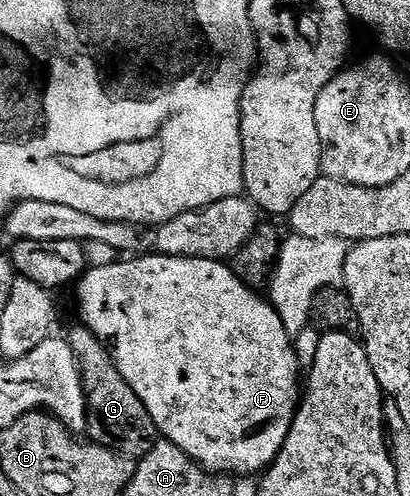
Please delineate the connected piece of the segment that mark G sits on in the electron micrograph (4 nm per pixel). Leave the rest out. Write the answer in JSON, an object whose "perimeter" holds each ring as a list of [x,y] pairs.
{"perimeter":[[[76,325],[67,334],[69,348],[77,359],[77,367],[81,371],[81,385],[85,391],[85,410],[89,417],[88,438],[100,440],[100,435],[109,439],[149,439],[158,438],[157,427],[151,421],[147,409],[135,392],[127,385],[127,381],[109,355],[109,348],[98,341],[84,325]]]}

